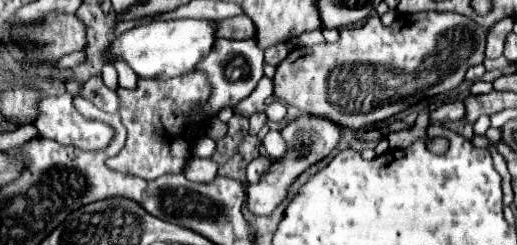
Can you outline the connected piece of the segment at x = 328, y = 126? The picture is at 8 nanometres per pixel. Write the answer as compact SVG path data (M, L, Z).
M299 116L297 120L289 122L281 130L281 136L285 136L285 140L289 144L289 152L277 164L271 166L271 170L261 178L259 184L249 184L247 208L255 216L271 216L271 212L287 198L289 186L295 182L295 178L299 174L303 174L309 166L325 160L339 140L339 132L337 132L335 124L331 120L323 120L323 118L317 118L317 116L311 116L311 118Z

